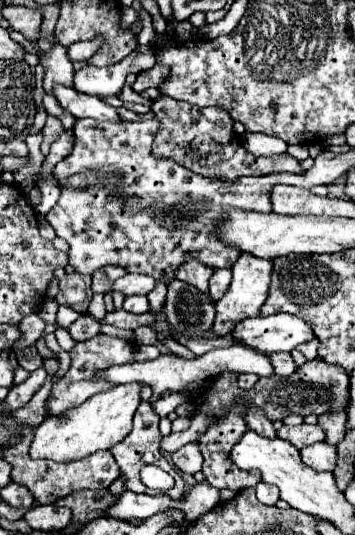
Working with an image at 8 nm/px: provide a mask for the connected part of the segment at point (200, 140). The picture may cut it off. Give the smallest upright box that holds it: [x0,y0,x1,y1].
[151,94,303,180]

